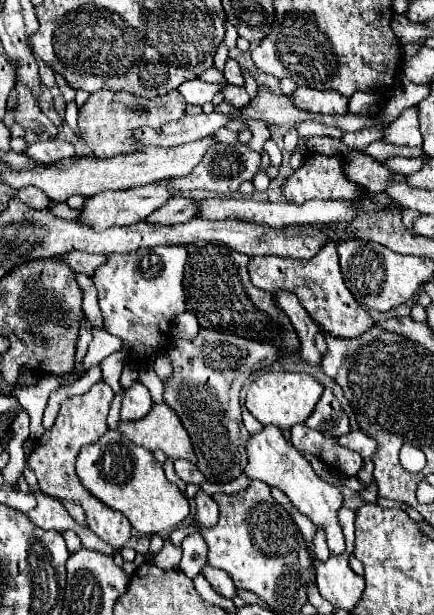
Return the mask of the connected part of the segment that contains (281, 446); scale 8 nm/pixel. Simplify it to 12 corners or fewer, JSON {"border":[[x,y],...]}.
{"border":[[277,425],[249,435],[249,479],[281,489],[345,551],[343,495],[317,477]]}

